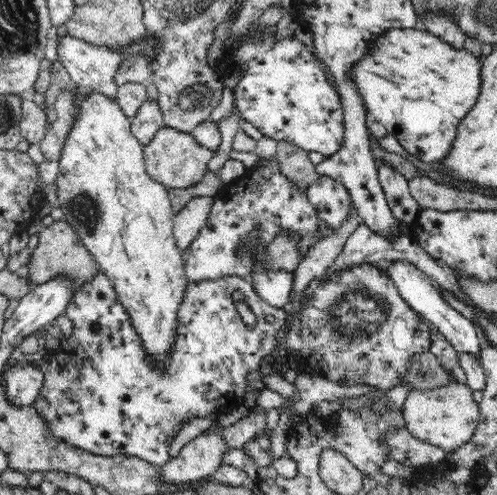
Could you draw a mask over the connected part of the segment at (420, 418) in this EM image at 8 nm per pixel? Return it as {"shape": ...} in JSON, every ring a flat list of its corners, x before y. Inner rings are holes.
{"shape":[[452,383,432,391,412,391,403,405,406,429,416,439,454,453,464,447,474,435,481,421,479,406,474,401,468,385]]}

